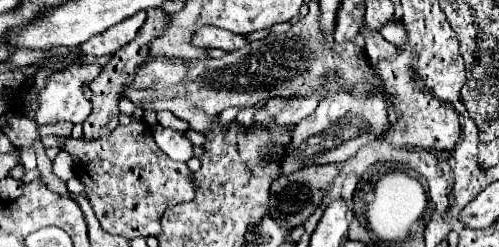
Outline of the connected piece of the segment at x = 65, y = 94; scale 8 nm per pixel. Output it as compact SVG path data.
M93 62L93 64L87 64L87 66L71 66L71 68L65 68L65 70L51 74L47 84L37 94L35 122L37 124L53 124L53 122L81 124L81 122L85 122L87 116L91 114L91 102L85 98L83 88L87 84L91 84L99 76L101 70L103 70L101 64Z

